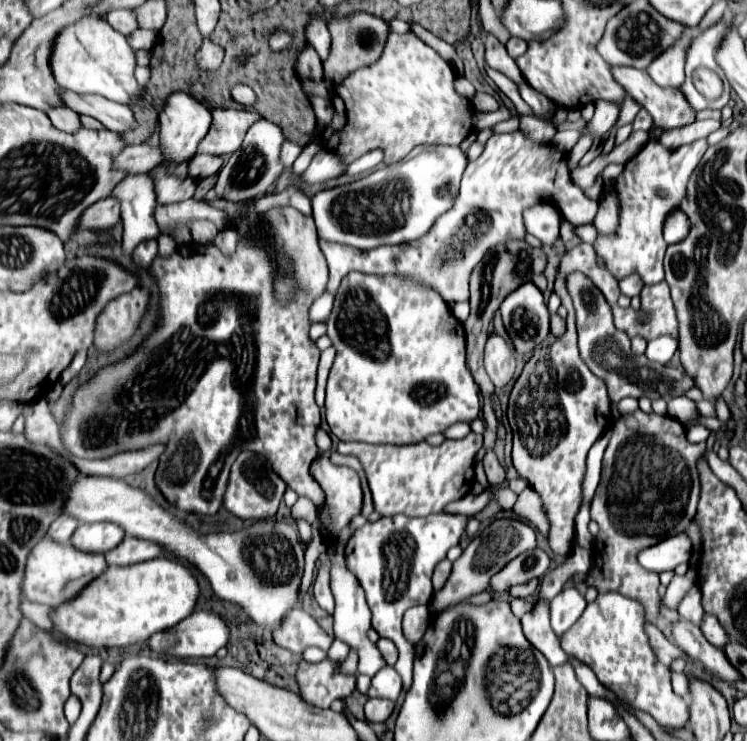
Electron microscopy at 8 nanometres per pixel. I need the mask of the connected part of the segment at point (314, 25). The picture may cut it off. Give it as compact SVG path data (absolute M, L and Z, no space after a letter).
M309 17L309 25L305 27L305 35L307 35L307 41L309 45L319 53L321 59L325 59L329 55L329 47L331 47L331 37L329 37L329 31L327 31L327 25L323 19L319 17Z

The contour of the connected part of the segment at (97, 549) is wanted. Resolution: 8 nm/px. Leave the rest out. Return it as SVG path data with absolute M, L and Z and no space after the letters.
M83 523L71 537L71 545L85 553L107 553L121 543L125 531L113 523Z

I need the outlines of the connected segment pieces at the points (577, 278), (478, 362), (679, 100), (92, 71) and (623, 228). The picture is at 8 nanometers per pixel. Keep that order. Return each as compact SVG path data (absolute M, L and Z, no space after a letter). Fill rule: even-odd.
M573 273L567 279L567 289L573 297L575 313L577 313L577 331L579 331L579 351L583 355L583 361L587 367L595 373L601 375L607 383L611 403L613 403L613 415L617 417L617 401L623 397L651 397L651 399L665 399L671 401L673 397L685 395L687 389L695 385L693 377L689 377L685 371L679 371L675 367L659 365L649 361L645 355L633 355L629 337L615 329L613 325L613 315L611 307L605 301L603 293L593 285L589 277L583 273Z
M507 241L503 245L493 247L471 273L471 299L469 299L471 315L463 323L463 327L465 327L465 337L467 337L467 367L473 375L473 379L477 381L477 385L481 387L481 393L485 399L485 407L483 407L483 419L485 419L485 433L483 433L485 443L483 443L483 447L485 449L491 449L495 445L495 439L497 439L497 417L495 417L491 403L489 403L489 395L495 389L493 389L493 383L487 377L485 367L483 367L483 347L485 347L485 341L489 335L489 323L491 323L495 311L499 309L499 305L503 303L503 299L511 291L515 291L519 285L531 281L531 277L535 273L543 273L545 265L547 265L547 253L543 253L541 249L535 249L525 241Z
M613 67L613 79L615 83L619 83L625 93L635 101L639 103L643 109L647 109L655 121L657 127L661 129L677 129L677 127L683 127L683 125L689 125L695 121L695 111L693 107L687 103L685 95L681 89L673 89L673 87L661 87L661 85L655 85L655 81L649 77L649 73L645 69L635 69L635 67Z
M83 17L63 27L53 39L49 67L55 81L75 93L93 93L117 103L129 103L131 97L141 93L133 77L135 51L129 47L125 35L115 31L103 17Z
M649 139L645 147L625 163L623 173L615 181L615 195L619 199L617 229L613 235L597 235L593 243L595 253L603 259L605 267L617 279L623 279L629 273L637 271L643 277L645 285L663 281L663 255L667 249L667 243L663 239L663 223L667 215L679 209L681 201L687 197L687 181L705 151L707 139L697 139L677 149L667 149L659 139ZM659 189L667 191L667 197L661 197L657 193Z

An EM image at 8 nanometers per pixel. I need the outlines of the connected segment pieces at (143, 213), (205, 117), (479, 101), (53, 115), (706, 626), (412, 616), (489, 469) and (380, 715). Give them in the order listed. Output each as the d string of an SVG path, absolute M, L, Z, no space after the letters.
M145 173L125 175L113 189L111 195L121 205L121 221L125 225L123 249L131 253L141 241L155 239L159 235L157 223L153 219L153 209L157 203L153 179Z
M173 93L167 99L163 111L159 113L159 147L161 147L161 153L165 157L163 163L189 161L195 155L201 139L207 135L209 125L211 125L211 111L205 105L201 105L189 93Z
M477 93L471 99L471 105L473 105L475 111L495 111L495 109L499 109L499 103L493 97L489 97L487 93Z
M51 107L47 111L47 117L51 119L53 127L57 127L61 131L67 131L67 133L73 133L81 127L79 115L75 115L75 111L71 111L67 107Z
M705 615L703 625L701 625L701 631L703 631L705 639L707 639L711 645L719 647L719 649L723 649L723 647L729 643L727 633L723 631L723 627L719 627L719 621L717 621L713 615Z
M425 605L411 607L403 615L403 635L405 635L405 639L415 645L423 637L425 629L427 629L427 607Z
M487 451L483 457L483 465L485 465L485 473L487 473L487 481L491 487L503 487L505 485L505 469L499 465L497 457L493 451Z
M369 699L365 703L365 719L369 723L383 723L393 711L393 703L389 699Z

